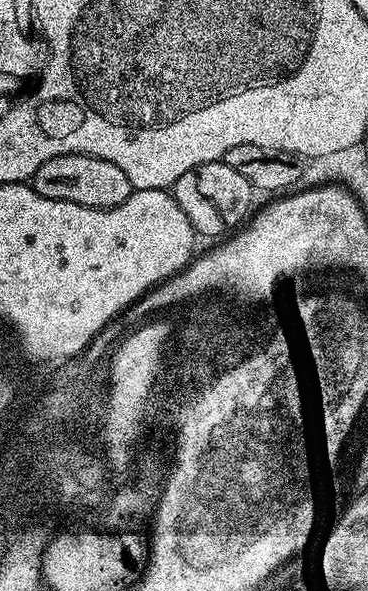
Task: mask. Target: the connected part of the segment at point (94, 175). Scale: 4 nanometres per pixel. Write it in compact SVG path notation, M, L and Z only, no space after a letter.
M57 155L44 161L44 165L40 165L32 177L32 186L36 193L40 193L40 197L48 197L52 201L72 201L76 205L103 209L120 205L132 190L128 177L119 167L112 165L112 161L104 161L91 155Z

